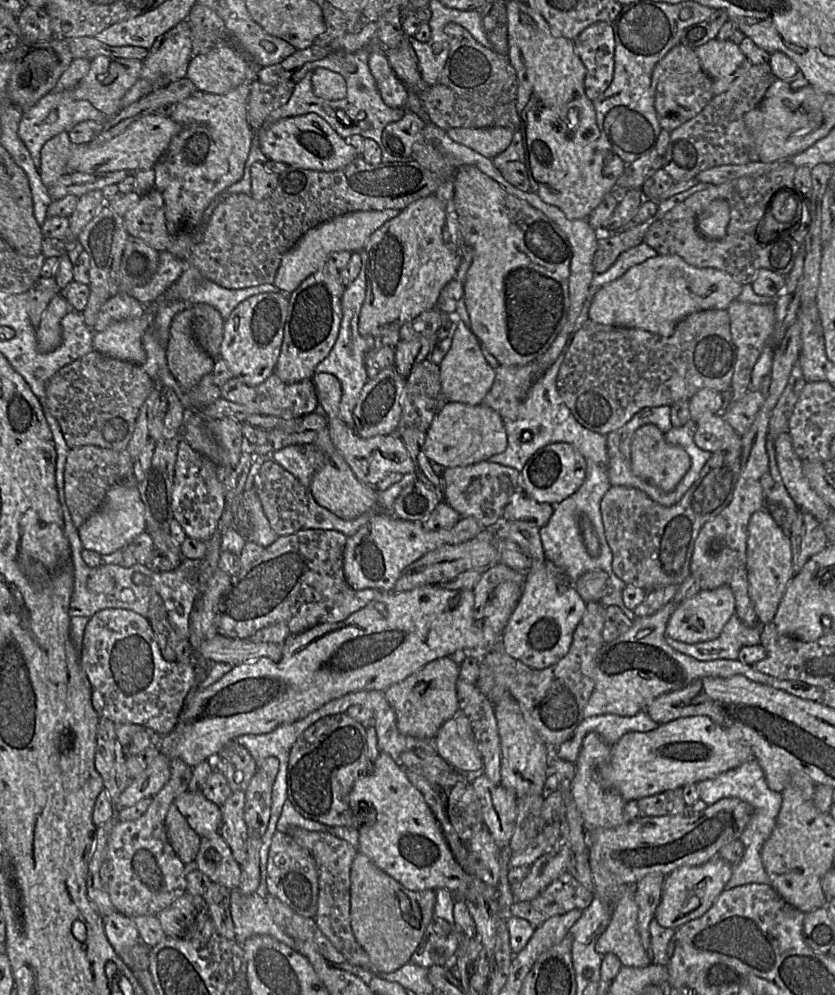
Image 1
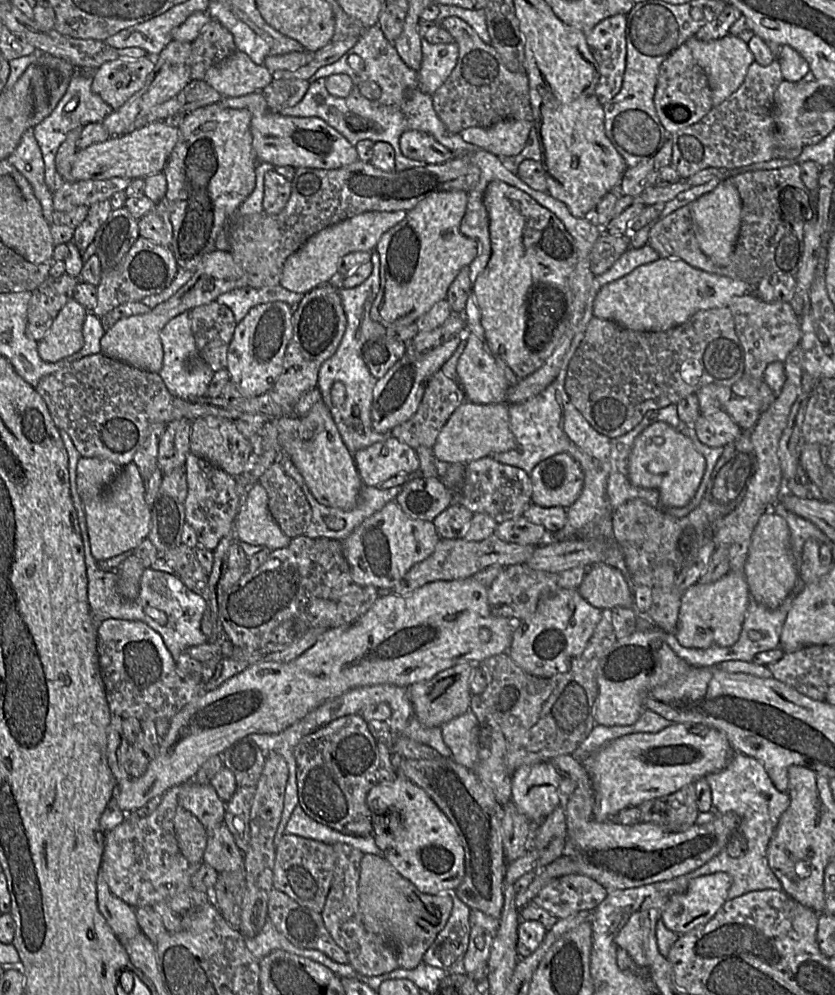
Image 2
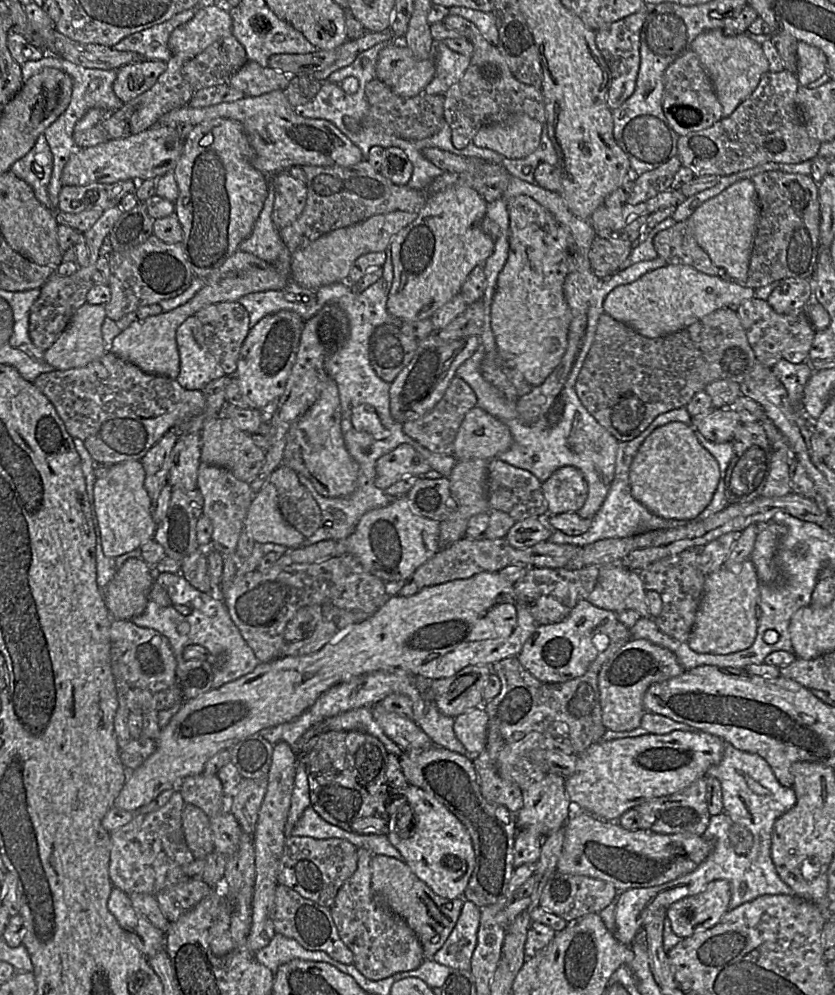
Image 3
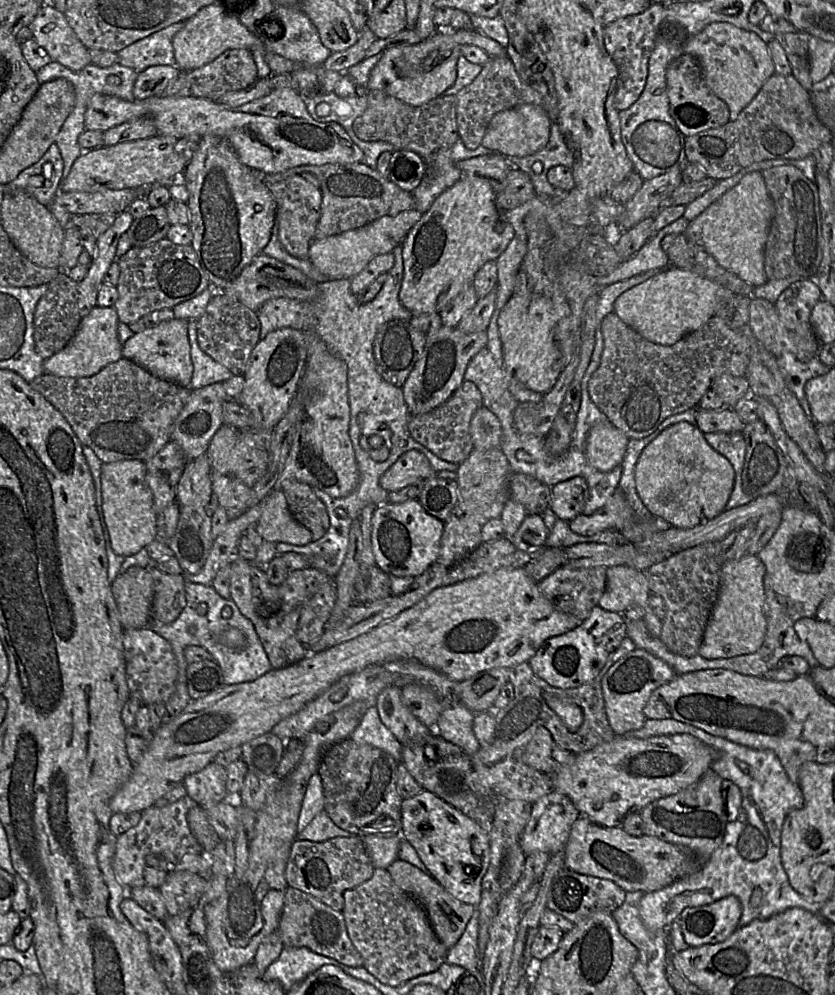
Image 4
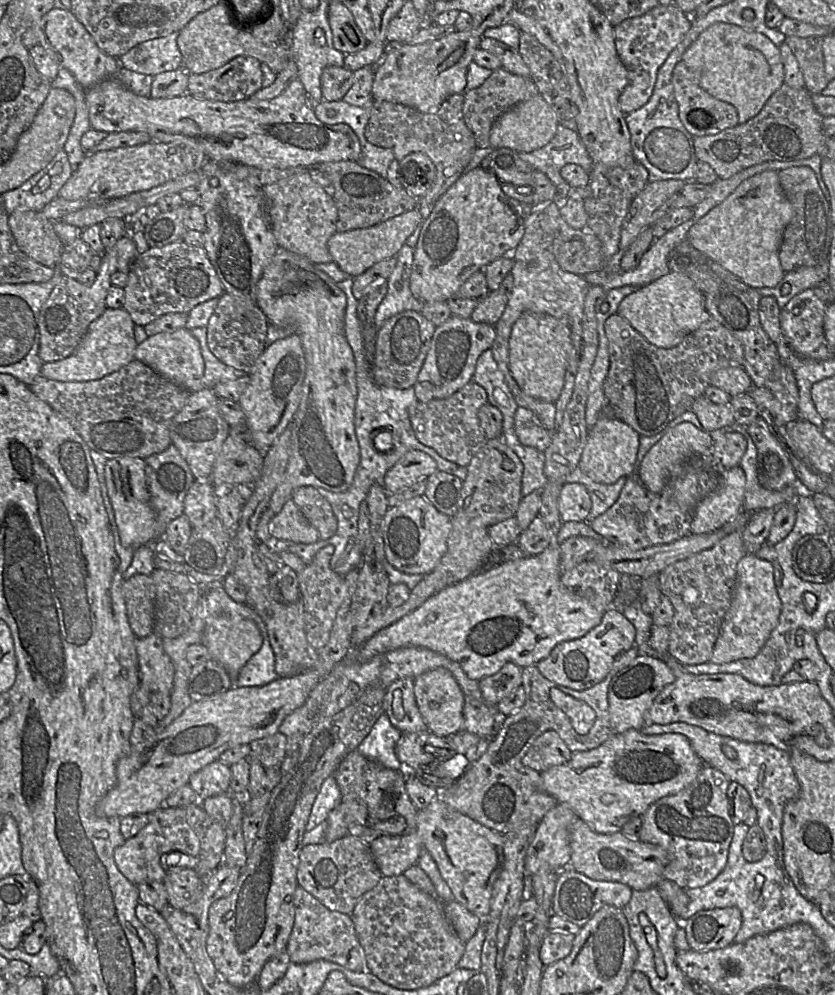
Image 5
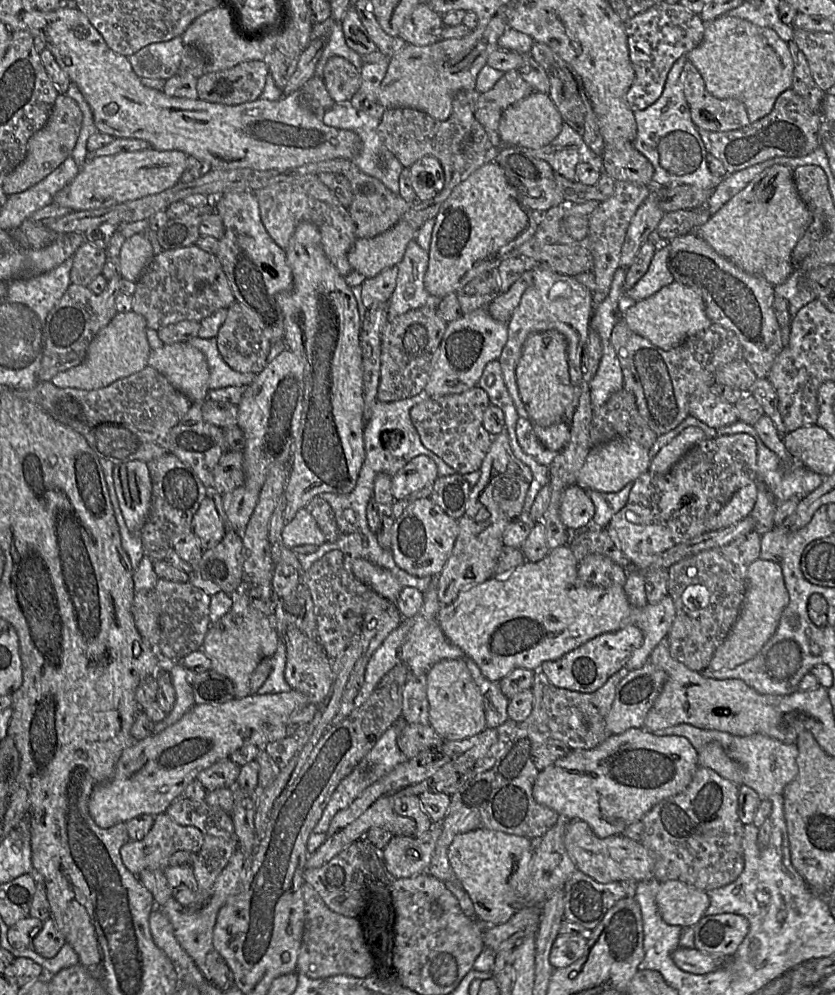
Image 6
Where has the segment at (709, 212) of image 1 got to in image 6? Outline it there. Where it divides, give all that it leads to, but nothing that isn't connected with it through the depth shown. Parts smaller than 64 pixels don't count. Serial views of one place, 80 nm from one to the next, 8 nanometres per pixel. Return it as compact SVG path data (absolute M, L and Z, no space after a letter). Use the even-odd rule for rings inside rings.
M775 165L771 168L764 170L760 174L758 174L751 182L747 184L747 186L743 190L741 190L739 193L733 196L717 212L712 214L710 219L705 224L696 228L695 231L696 231L696 234L700 238L702 238L704 241L706 241L719 255L730 260L736 266L738 266L739 268L741 268L747 273L762 276L771 285L775 287L780 284L783 284L787 280L789 275L793 272L794 264L791 259L791 253L794 247L796 246L798 240L804 234L809 223L810 223L810 212L807 206L805 205L805 203L801 200L801 198L799 197L797 193L795 184L793 182L793 169L783 166L783 165Z

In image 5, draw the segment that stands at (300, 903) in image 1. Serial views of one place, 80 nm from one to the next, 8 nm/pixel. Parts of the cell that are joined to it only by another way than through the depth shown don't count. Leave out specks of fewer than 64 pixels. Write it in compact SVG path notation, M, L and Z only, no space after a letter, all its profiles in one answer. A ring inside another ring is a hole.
M347 835L334 842L303 845L297 869L298 885L333 911L350 915L359 899L383 877L372 856L369 840Z

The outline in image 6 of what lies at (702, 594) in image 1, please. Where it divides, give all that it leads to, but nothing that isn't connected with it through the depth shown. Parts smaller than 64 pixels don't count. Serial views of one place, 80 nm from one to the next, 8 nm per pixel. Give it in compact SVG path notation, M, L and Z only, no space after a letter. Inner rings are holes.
M758 558L748 567L747 589L740 614L725 640L716 649L709 668L713 671L733 669L754 658L776 631L782 612L789 602L782 567Z

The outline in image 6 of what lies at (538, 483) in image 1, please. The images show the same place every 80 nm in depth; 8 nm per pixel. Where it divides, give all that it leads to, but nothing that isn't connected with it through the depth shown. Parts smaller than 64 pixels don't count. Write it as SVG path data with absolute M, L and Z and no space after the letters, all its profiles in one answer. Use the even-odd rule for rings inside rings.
M570 485L562 492L559 515L567 530L589 528L594 514L594 503L584 489Z

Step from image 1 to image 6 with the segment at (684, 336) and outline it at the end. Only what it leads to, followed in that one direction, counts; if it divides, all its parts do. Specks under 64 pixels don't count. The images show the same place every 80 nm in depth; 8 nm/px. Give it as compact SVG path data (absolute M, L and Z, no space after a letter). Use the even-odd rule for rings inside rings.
M620 319L612 330L611 343L621 365L623 388L635 396L640 414L658 436L676 428L689 415L690 396L700 387L711 387L715 372L721 366L742 358L742 348L736 335L714 323L689 336L678 347L665 351L633 332L624 319Z

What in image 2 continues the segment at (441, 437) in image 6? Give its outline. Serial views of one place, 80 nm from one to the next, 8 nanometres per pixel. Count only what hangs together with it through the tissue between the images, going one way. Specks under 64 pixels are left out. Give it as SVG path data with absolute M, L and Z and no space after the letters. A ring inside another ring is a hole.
M440 370L426 382L419 407L413 417L390 431L390 435L416 450L420 462L417 475L427 478L438 477L431 449L452 413L466 400L466 395L457 379L447 377Z

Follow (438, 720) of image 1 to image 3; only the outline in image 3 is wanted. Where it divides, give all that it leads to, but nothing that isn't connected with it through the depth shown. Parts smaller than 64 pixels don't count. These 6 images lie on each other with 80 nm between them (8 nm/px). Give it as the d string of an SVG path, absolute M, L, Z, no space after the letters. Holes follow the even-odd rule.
M470 665L431 684L432 701L440 713L456 717L485 703L483 690L493 674L491 665Z

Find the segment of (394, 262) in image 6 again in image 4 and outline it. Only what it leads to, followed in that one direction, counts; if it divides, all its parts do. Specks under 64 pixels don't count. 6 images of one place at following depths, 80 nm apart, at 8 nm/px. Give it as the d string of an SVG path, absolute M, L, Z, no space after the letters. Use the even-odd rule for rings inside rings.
M417 209L400 212L396 215L383 216L360 228L340 234L314 240L310 245L308 259L329 279L351 279L360 273L376 256L392 253L421 219L422 213Z

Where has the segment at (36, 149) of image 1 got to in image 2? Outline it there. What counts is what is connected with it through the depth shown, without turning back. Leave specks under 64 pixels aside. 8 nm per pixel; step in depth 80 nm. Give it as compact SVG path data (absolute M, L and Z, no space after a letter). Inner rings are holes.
M75 68L66 93L53 112L33 128L33 134L39 144L45 165L45 182L53 193L63 181L55 167L55 156L60 145L65 141L67 133L77 127L83 127L90 122L102 122L112 111L98 94L91 89L93 71L85 72Z

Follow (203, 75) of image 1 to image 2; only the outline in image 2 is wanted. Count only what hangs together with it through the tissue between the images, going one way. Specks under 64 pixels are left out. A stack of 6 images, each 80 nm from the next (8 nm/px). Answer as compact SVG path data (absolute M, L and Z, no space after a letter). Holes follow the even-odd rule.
M236 50L211 66L203 80L223 97L238 97L261 92L274 76L264 65L257 65L247 54Z

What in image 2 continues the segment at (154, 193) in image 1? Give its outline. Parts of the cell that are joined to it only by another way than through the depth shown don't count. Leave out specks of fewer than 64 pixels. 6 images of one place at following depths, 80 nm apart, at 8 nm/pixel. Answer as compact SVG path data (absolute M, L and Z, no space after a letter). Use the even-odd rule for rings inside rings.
M166 196L155 208L138 219L139 235L163 247L170 246L173 228L166 204Z

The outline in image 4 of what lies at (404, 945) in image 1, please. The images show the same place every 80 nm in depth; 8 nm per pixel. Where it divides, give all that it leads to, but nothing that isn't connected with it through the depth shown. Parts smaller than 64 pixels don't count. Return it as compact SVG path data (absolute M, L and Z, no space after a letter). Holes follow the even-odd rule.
M397 859L386 870L396 885L423 907L438 939L448 948L455 945L464 933L475 907L455 899L432 876L406 861Z

